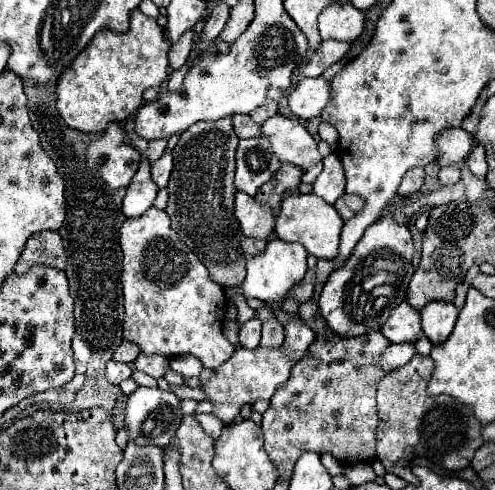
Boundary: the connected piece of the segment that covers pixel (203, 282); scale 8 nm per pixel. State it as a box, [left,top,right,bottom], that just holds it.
[119,207,235,369]

